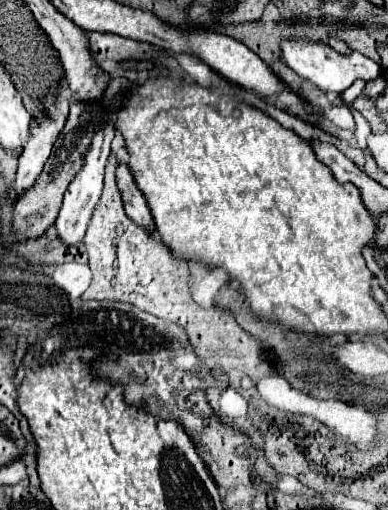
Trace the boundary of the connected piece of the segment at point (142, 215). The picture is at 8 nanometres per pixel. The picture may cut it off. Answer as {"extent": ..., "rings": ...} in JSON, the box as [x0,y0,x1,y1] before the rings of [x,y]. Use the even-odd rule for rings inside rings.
{"extent":[117,163,155,233],"rings":[[[119,163],[119,167],[117,167],[117,187],[121,189],[127,217],[133,219],[133,223],[137,223],[139,227],[143,227],[145,231],[153,233],[155,225],[153,225],[151,209],[147,205],[145,195],[137,187],[137,183],[133,179],[133,173],[129,171],[129,167],[125,163]]]}

